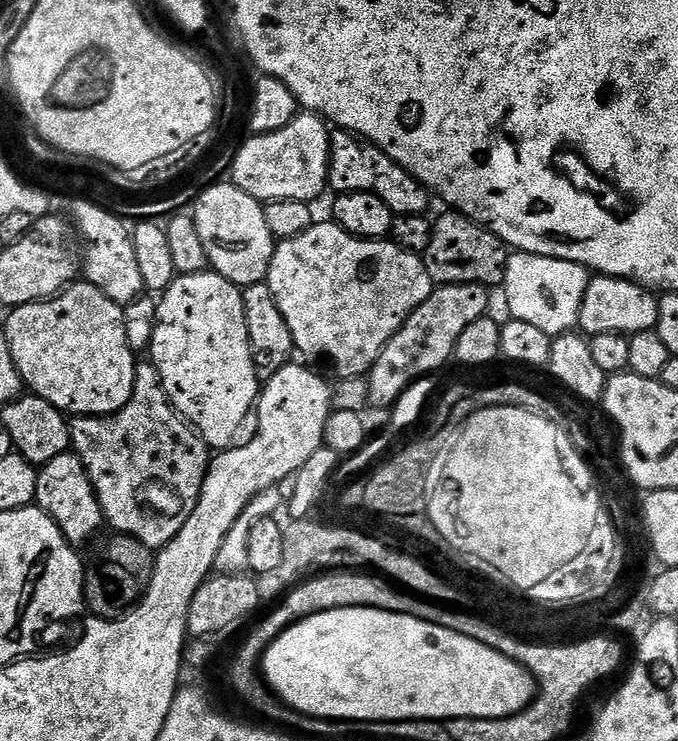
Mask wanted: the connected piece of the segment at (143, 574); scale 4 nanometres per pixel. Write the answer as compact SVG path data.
M116 534L113 537L105 546L104 553L93 564L87 565L84 574L84 602L87 611L101 620L123 617L129 609L139 605L148 591L156 565L153 549L147 548L133 536Z

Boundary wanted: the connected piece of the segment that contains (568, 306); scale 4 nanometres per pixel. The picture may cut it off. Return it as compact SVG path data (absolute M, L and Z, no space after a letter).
M513 251L504 271L504 300L508 303L508 316L513 320L530 322L547 336L563 336L580 323L582 298L588 289L589 269L574 262L566 262L549 256Z

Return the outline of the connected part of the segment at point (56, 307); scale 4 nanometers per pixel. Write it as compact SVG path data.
M76 282L50 300L23 304L21 308L11 309L7 315L8 321L2 324L2 330L23 387L31 395L40 396L72 418L115 416L128 405L136 381L138 356L126 342L124 308L110 302L102 290L87 282Z

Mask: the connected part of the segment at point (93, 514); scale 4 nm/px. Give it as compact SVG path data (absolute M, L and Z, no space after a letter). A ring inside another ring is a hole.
M70 450L39 469L35 503L60 527L60 533L73 546L81 546L80 544L86 543L87 540L94 539L96 531L106 524L104 511L97 500L88 472L80 456Z

